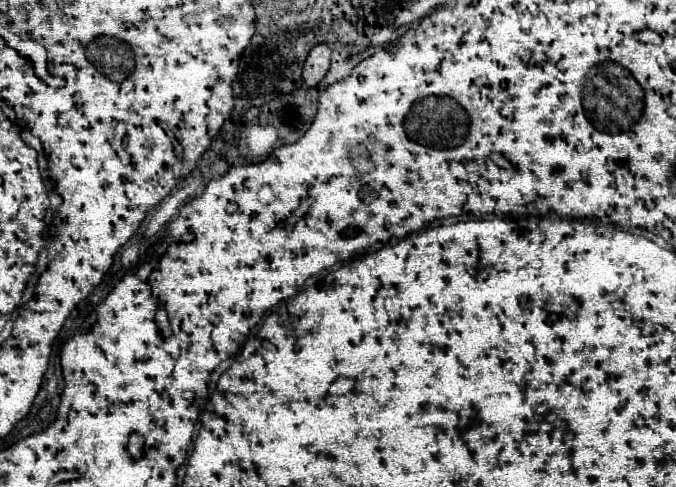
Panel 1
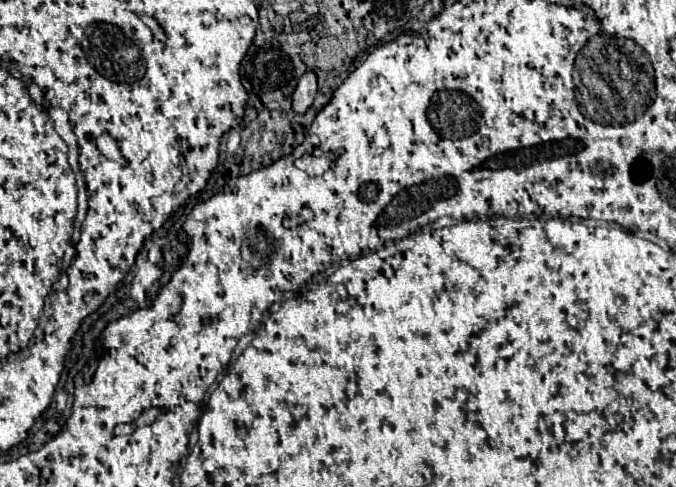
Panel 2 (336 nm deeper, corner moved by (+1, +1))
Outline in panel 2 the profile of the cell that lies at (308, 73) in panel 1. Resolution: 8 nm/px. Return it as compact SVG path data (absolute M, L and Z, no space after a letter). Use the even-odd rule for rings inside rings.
M306 73L298 81L298 87L292 95L292 109L296 113L306 113L308 107L312 105L312 101L314 101L314 95L316 95L316 75Z

